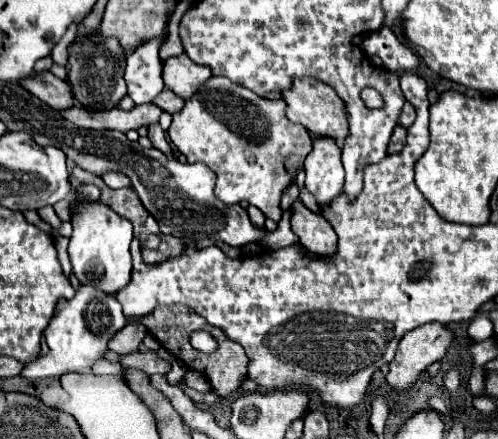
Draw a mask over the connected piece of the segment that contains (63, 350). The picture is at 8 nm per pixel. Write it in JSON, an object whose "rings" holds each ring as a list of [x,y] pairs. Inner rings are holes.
{"rings":[[[81,284],[75,296],[59,306],[49,326],[45,328],[45,340],[49,342],[49,352],[37,358],[35,362],[25,364],[21,376],[27,380],[39,380],[49,376],[59,378],[65,372],[89,372],[93,362],[97,358],[103,358],[103,352],[107,350],[107,342],[125,324],[127,322],[121,312],[121,304],[115,300],[115,296],[99,292],[99,288]]]}

